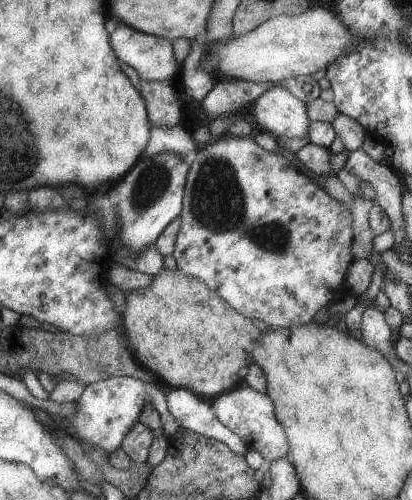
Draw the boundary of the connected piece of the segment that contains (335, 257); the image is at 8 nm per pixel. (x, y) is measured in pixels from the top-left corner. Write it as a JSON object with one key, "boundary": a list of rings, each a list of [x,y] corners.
{"boundary":[[[229,134],[217,137],[211,144],[199,146],[195,154],[190,159],[191,166],[188,170],[187,186],[184,188],[184,208],[179,216],[180,230],[173,250],[173,256],[177,260],[177,266],[185,274],[205,280],[209,288],[215,292],[221,292],[237,312],[243,316],[249,316],[251,320],[261,320],[269,324],[271,328],[293,328],[301,324],[309,324],[313,316],[327,304],[331,304],[337,298],[337,292],[345,286],[345,276],[347,270],[353,262],[353,226],[351,226],[351,212],[341,206],[337,200],[331,198],[325,189],[321,188],[300,168],[291,164],[285,156],[273,154],[265,148],[261,148],[254,140],[249,137],[237,137]]]}

